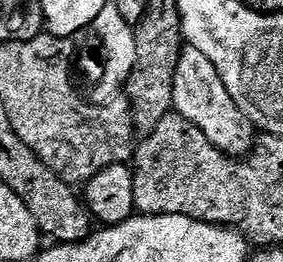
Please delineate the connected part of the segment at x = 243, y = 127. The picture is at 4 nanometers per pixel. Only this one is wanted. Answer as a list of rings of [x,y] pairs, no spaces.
[[[185,46],[180,53],[177,71],[173,79],[173,108],[175,114],[186,117],[186,121],[193,123],[212,144],[226,155],[244,157],[254,146],[254,128],[252,122],[234,105],[234,97],[222,85],[222,77],[218,69],[206,57],[206,53],[198,53],[198,49]]]

